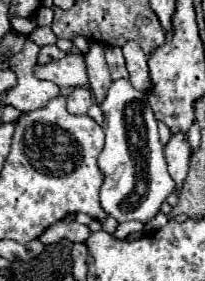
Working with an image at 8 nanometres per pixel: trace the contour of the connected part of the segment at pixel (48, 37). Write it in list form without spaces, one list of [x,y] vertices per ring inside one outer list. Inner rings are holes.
[[[37,27],[37,29],[33,29],[31,31],[31,35],[29,35],[37,45],[51,45],[51,43],[55,43],[57,41],[57,37],[55,37],[55,33],[49,29],[49,27]]]

